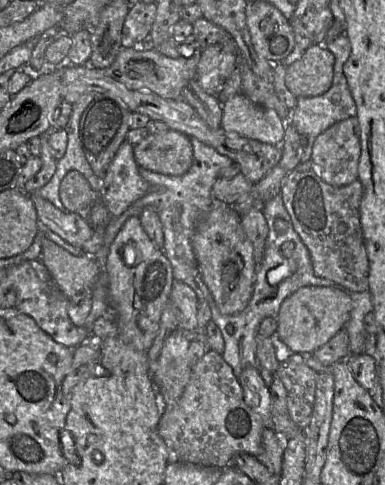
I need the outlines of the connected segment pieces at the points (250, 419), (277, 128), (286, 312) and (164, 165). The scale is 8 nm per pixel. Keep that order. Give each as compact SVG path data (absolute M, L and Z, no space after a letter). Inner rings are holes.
M207 350L192 366L189 382L181 398L173 407L167 407L160 418L158 430L168 451L168 463L188 463L202 467L225 469L235 455L247 453L254 457L262 453L262 433L265 426L259 415L244 402L243 390L232 368L222 356Z
M238 93L222 105L222 111L222 129L274 146L282 143L286 120L281 119L275 110L254 104L244 94Z
M330 286L301 287L282 302L276 317L275 339L286 352L312 355L344 328L352 307L352 299L346 291Z
M173 129L166 133L148 134L133 146L133 155L139 167L168 176L182 176L191 167L193 148L188 136Z

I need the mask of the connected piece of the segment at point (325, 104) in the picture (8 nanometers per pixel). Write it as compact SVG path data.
M345 34L337 36L334 40L318 44L324 45L335 57L333 79L330 88L321 95L317 96L299 96L296 106L289 110L288 121L292 124L301 136L304 136L308 142L314 142L315 138L324 130L336 122L345 120L349 117L356 117L356 104L352 98L347 79L343 73L344 63L350 55L351 46Z

